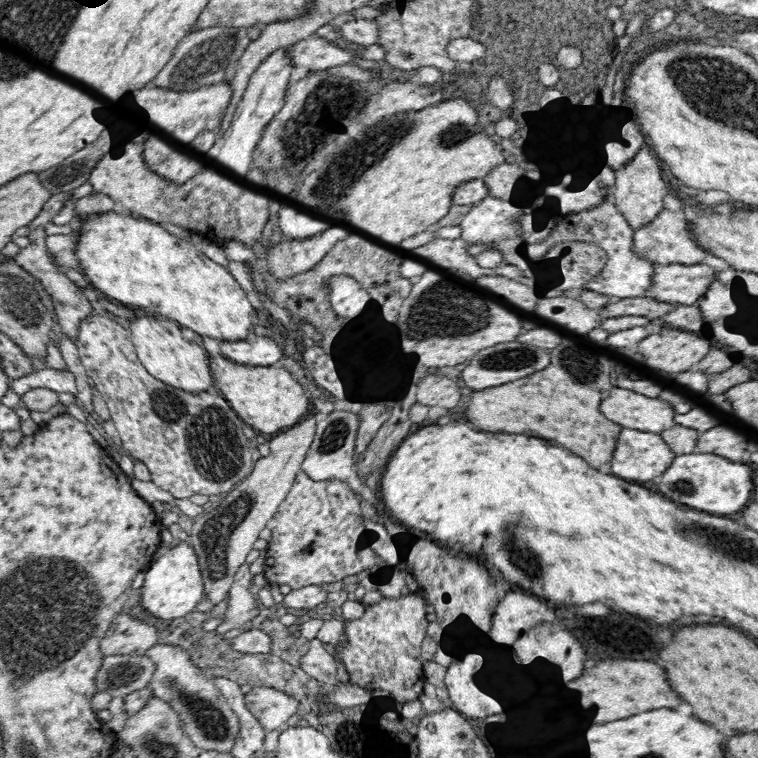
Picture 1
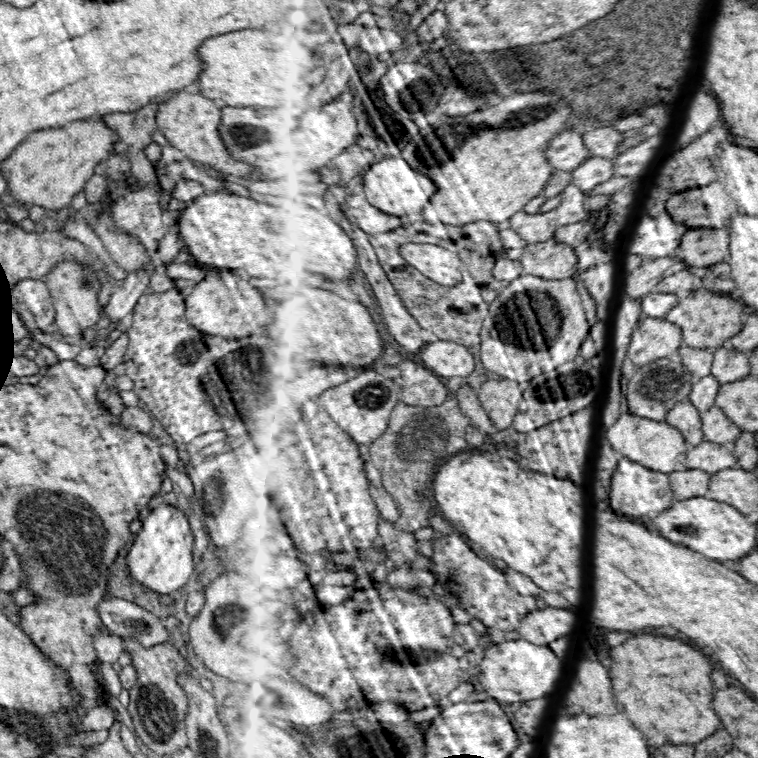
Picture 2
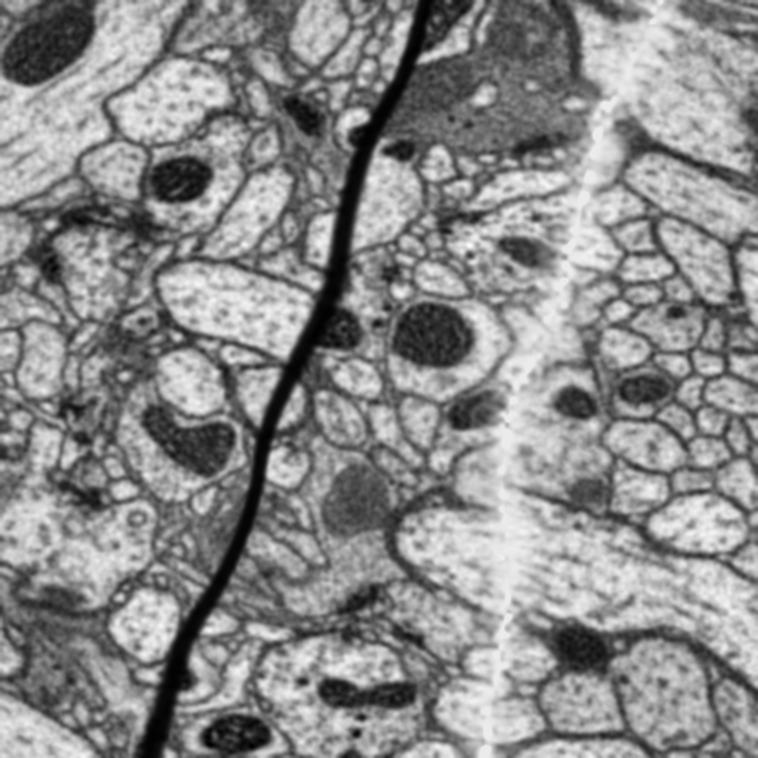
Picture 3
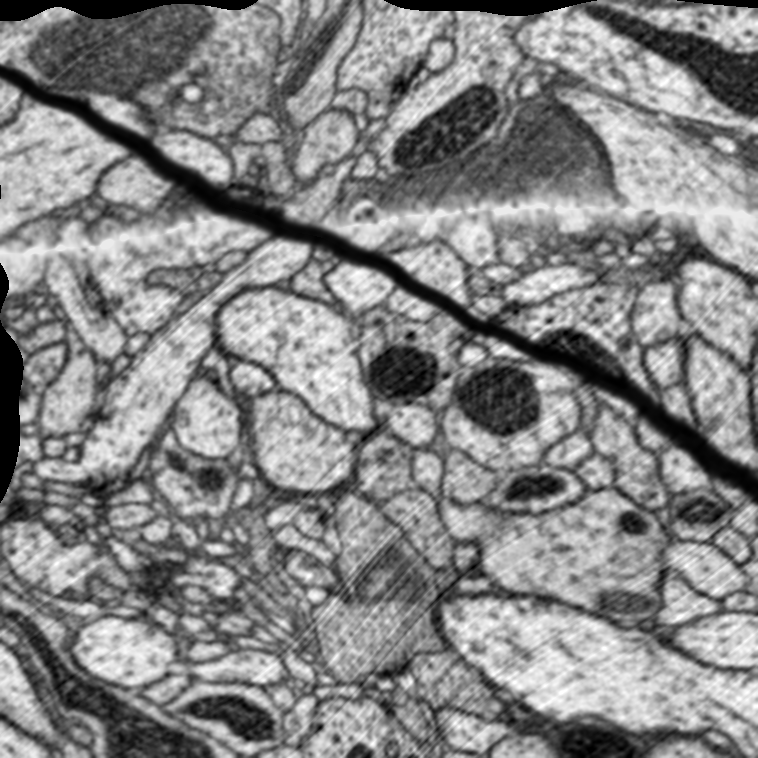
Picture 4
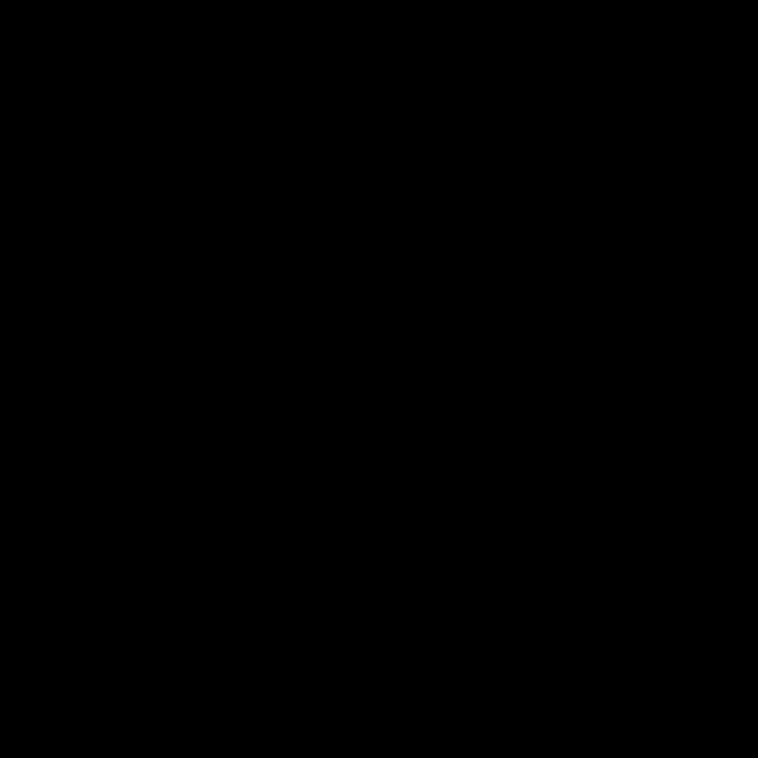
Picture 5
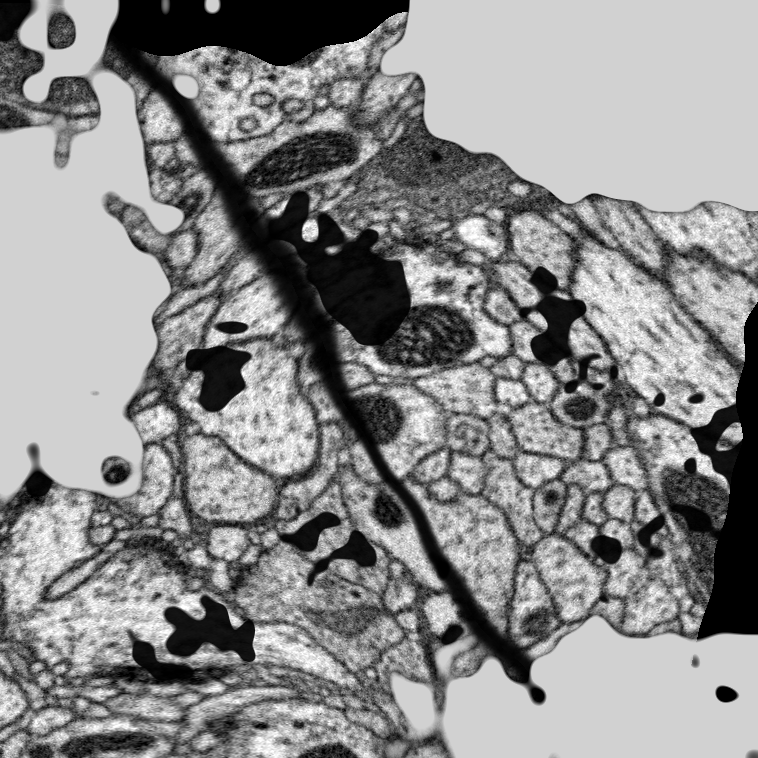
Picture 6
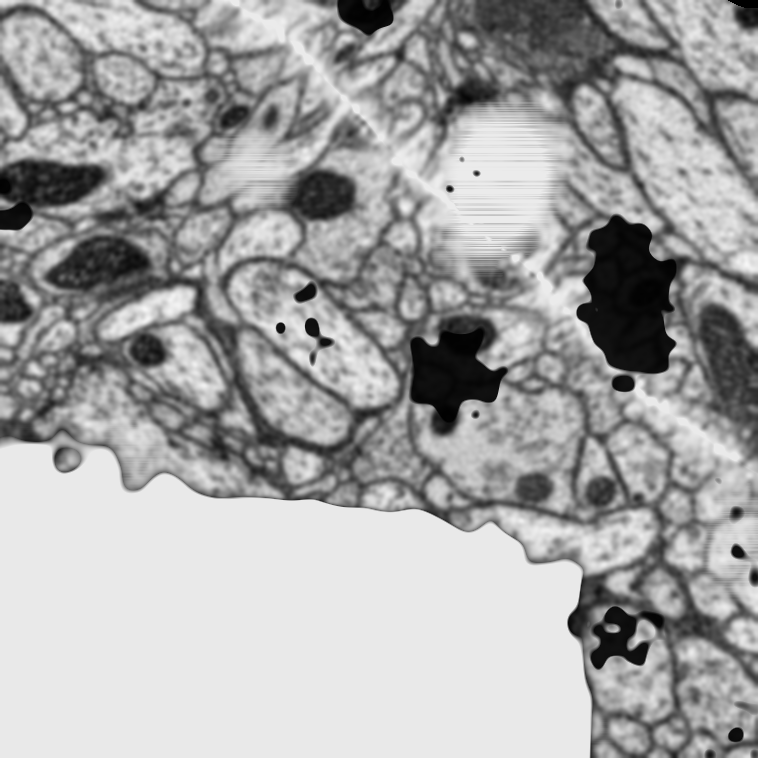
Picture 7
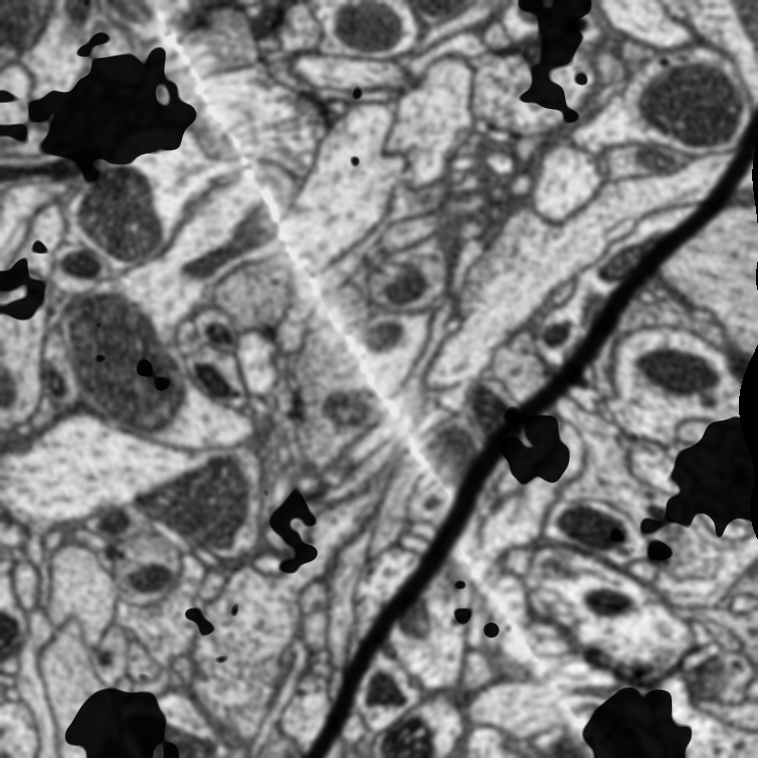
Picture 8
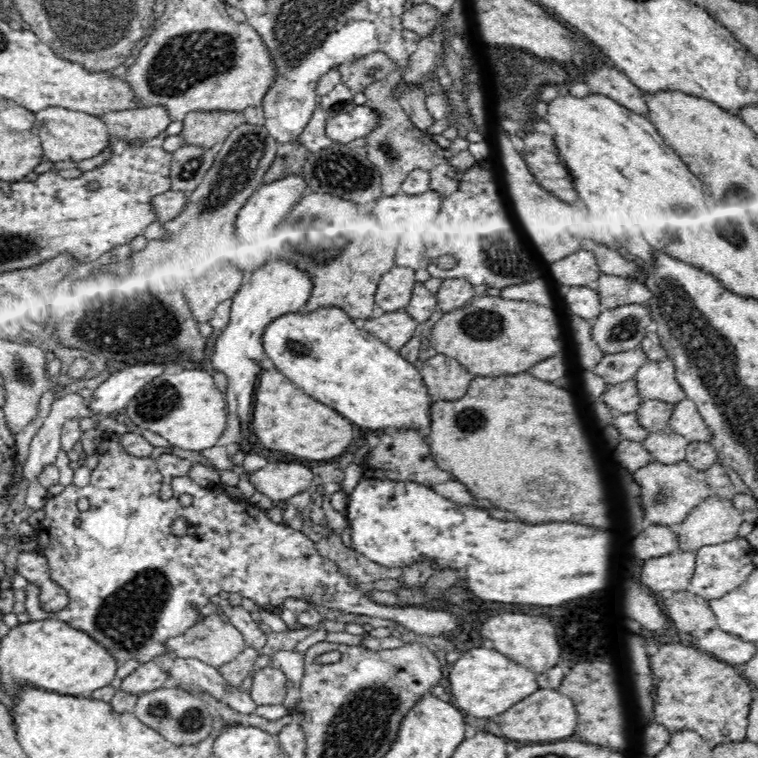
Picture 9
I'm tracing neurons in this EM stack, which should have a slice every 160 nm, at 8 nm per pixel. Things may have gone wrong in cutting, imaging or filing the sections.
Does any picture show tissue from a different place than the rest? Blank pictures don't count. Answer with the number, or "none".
8

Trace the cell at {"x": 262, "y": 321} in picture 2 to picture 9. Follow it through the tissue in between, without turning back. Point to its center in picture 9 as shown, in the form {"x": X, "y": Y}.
{"x": 186, "y": 408}

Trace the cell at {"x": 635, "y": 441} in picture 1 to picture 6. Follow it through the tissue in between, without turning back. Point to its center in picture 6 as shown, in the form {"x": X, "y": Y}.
{"x": 531, "y": 619}

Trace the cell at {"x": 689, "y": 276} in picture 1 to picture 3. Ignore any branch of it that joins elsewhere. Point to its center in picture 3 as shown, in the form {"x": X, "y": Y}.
{"x": 643, "y": 268}

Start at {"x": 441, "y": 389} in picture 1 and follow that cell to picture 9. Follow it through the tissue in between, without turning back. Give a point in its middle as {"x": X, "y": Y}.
{"x": 446, "y": 379}

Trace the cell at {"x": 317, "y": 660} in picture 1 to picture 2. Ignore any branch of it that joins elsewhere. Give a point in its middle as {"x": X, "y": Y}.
{"x": 213, "y": 636}

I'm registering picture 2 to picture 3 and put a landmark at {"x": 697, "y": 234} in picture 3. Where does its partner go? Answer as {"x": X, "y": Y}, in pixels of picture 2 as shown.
{"x": 748, "y": 219}

